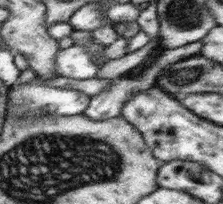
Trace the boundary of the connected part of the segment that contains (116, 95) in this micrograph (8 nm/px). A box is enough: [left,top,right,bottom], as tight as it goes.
[86,42,203,121]

